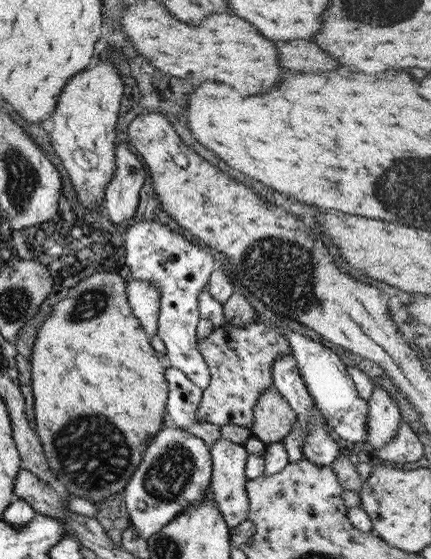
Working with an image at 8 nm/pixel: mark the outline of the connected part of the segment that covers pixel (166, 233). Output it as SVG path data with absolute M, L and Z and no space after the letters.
M139 220L133 226L129 226L123 234L125 244L125 264L129 267L131 279L139 282L155 284L159 290L159 314L156 322L156 335L163 341L165 351L162 355L166 357L166 366L180 370L195 386L202 391L209 386L210 374L196 345L195 326L199 322L198 313L199 290L208 282L209 275L215 266L214 250L200 247L197 243L189 240L189 237L181 236L173 232L169 226L163 226L155 220Z

